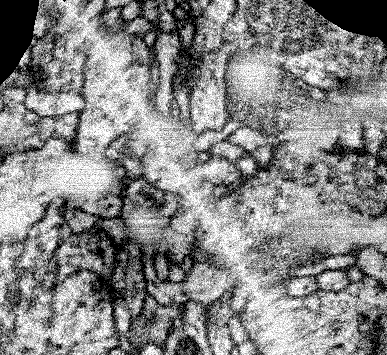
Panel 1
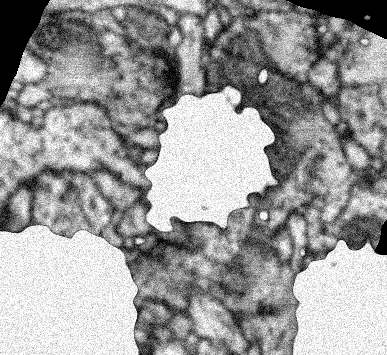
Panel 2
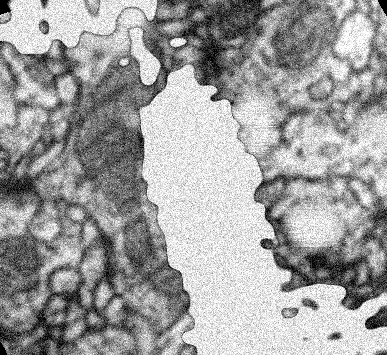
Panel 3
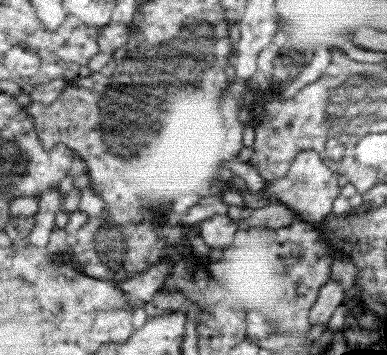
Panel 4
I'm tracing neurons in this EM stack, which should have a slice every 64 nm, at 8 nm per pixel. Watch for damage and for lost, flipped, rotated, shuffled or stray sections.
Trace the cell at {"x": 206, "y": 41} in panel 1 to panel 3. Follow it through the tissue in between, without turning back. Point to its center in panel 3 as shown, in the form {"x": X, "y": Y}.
{"x": 356, "y": 39}

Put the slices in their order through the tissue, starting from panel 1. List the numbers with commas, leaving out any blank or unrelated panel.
1, 4, 2, 3

